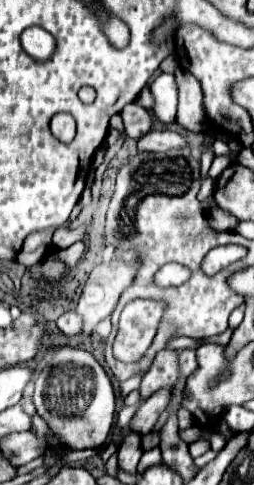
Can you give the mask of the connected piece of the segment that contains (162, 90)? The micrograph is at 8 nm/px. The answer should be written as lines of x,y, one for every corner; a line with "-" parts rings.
162,73
154,79
154,117
158,117
162,123
174,123
176,121
176,107
178,107
178,85
174,81
174,75

